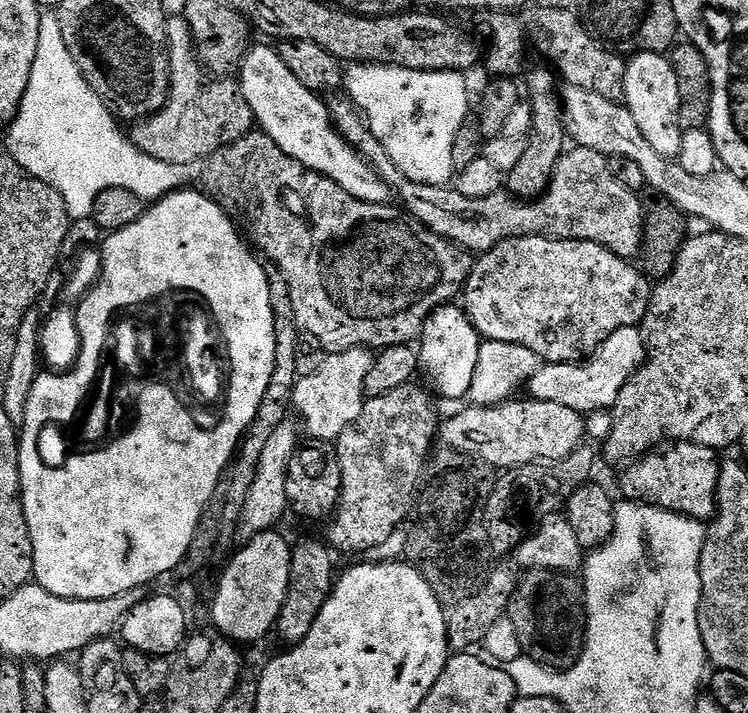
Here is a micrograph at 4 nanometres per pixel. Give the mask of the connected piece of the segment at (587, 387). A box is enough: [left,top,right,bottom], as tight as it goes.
[568,327,646,414]

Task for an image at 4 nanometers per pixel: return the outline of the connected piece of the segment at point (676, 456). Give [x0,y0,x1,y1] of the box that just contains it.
[623,441,722,521]

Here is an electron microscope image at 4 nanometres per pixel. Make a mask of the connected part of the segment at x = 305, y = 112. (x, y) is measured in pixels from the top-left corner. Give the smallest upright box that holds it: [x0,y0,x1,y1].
[240,45,394,205]

